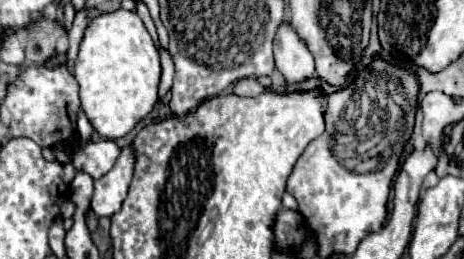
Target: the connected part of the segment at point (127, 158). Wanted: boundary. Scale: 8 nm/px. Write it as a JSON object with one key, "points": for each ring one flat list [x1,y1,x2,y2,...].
{"points":[[128,143,122,147,114,167,104,177,94,181,94,195,90,207,98,217,112,217,114,213,120,211,120,205,128,195,134,163,136,163,136,151,132,143]]}

